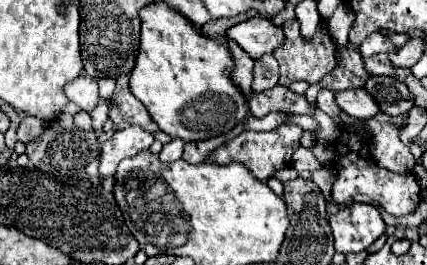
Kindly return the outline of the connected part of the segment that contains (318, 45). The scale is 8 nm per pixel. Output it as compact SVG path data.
M296 19L292 21L286 21L282 25L284 29L284 45L278 47L278 51L274 51L278 63L280 63L280 85L288 87L292 81L308 81L308 83L318 83L324 75L328 75L334 67L336 67L336 43L332 41L328 29L324 23L318 25L316 33L312 39L306 39L302 33L300 33L300 25Z

